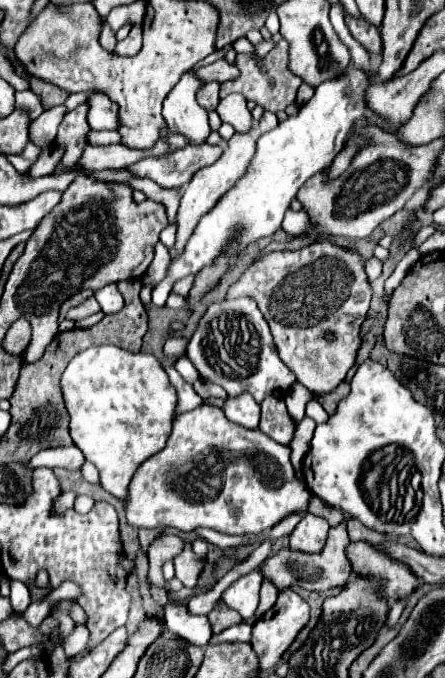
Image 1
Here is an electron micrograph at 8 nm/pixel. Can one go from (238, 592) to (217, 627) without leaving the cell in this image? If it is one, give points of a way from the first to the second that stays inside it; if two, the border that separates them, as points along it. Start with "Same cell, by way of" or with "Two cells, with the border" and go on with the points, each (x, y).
Two cells, with the border (219, 601), (224, 602), (224, 604), (229, 609), (235, 610), (237, 613), (240, 613), (240, 616), (242, 616), (243, 619)

